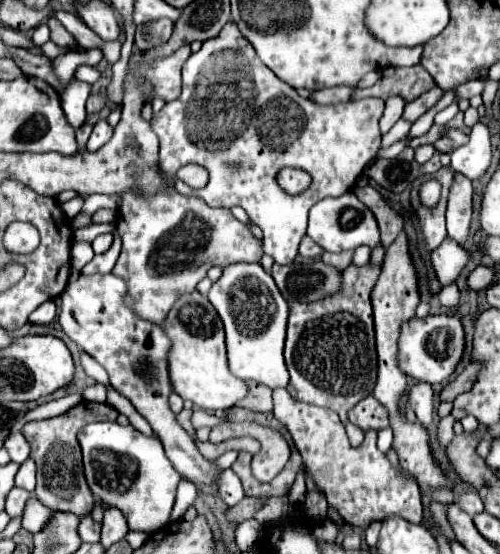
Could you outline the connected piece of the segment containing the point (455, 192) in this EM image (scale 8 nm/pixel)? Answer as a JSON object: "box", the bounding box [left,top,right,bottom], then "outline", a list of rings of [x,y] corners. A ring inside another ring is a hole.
{"box":[448,173,472,245],"outline":[[[454,173],[454,181],[448,195],[448,235],[464,245],[470,233],[470,217],[472,217],[472,183],[466,175]]]}

